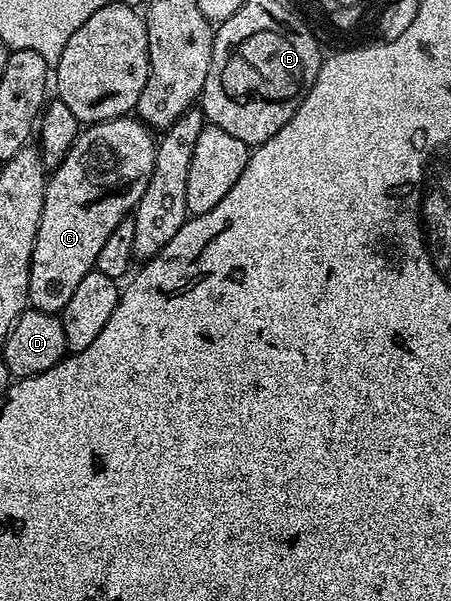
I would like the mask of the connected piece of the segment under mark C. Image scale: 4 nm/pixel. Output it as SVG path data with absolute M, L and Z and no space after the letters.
M137 117L113 118L79 129L72 148L68 148L68 156L64 156L62 163L46 179L44 212L40 212L40 228L32 248L28 280L28 302L33 309L61 315L68 300L72 300L72 292L76 292L80 280L84 280L84 276L95 269L96 256L100 256L104 240L112 236L120 223L127 221L140 196L144 196L144 188L148 188L157 155L155 135Z

